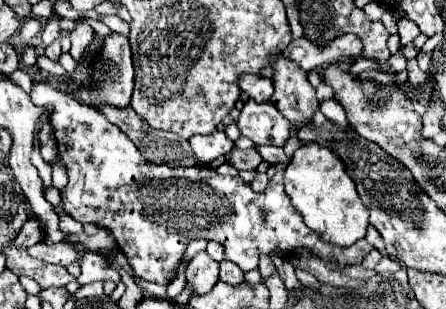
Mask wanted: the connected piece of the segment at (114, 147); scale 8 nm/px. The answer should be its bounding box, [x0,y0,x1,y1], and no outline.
[32,83,372,285]

